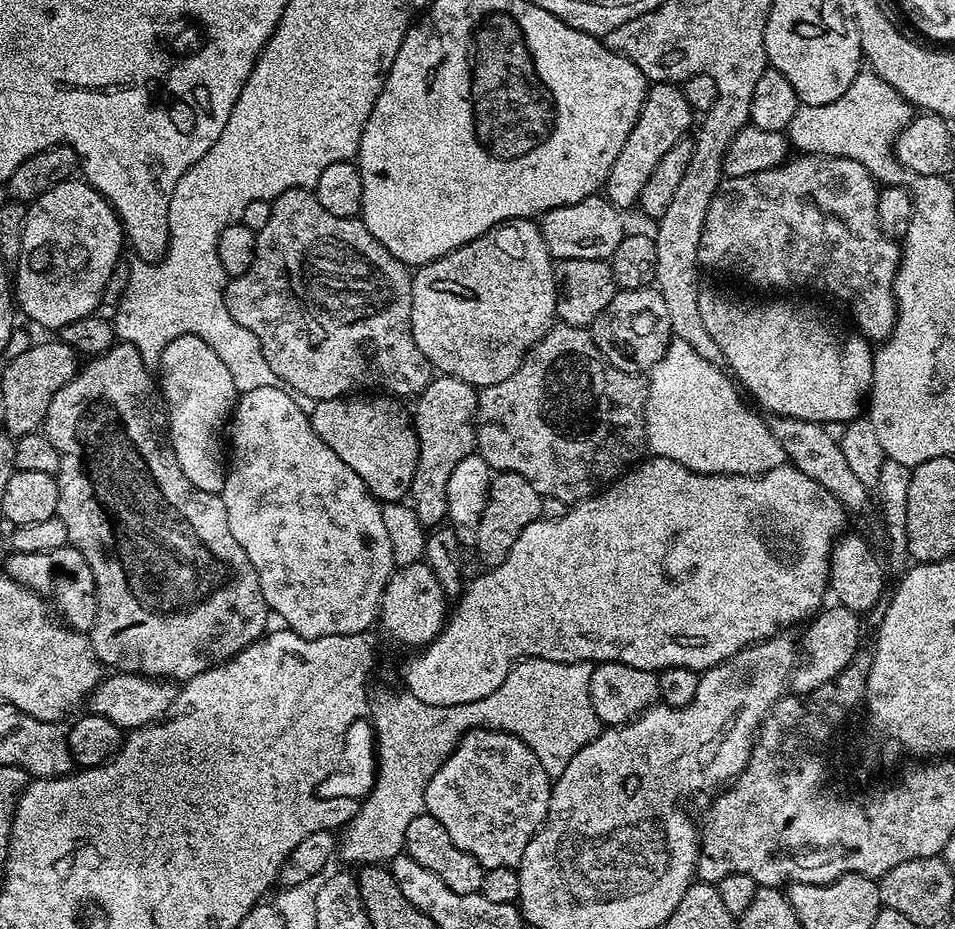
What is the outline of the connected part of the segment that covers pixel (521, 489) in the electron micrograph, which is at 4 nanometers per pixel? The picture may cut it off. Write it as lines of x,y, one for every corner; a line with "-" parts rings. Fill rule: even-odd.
498,472
491,477
488,501
482,511
482,520
478,525
477,540
474,543
474,549
480,555
485,569
496,568
506,562
506,554
510,554
510,550
514,550
514,542
518,542
518,534
522,534
526,526
541,519
540,503
540,492
534,490
534,486
530,486
530,482
522,478
522,474

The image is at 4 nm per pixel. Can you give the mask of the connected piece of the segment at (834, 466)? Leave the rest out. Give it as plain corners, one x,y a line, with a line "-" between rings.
772,416
769,419
769,428
782,446
787,461
793,467
814,478
849,511
860,510
865,506
869,492
867,485
854,475
842,454
839,441
826,433
824,425
789,416

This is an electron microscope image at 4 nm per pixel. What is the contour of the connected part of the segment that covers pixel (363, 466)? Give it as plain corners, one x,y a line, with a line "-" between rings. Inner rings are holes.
372,394
369,400
341,398
321,400
310,414
313,430
366,482
372,495
381,502
403,501
409,495
420,453
414,420
404,413
403,403
384,394

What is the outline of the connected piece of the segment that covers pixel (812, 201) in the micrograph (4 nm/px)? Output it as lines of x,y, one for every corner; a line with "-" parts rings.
800,154
795,158
789,158
783,164
770,170
762,170
758,174
746,174
725,179
716,192
716,196
710,202
706,211
705,226
701,234
701,242
698,246
697,258
699,267
713,268
716,272
733,272
741,276
748,284
756,288
796,288
807,280
817,280
828,292
833,292
840,300
848,303
852,316
856,319
859,335
869,342
883,342
892,332
892,325
896,322
896,299
892,293
892,283
896,277
896,271
900,265
902,248
893,237
887,236
878,222
878,191
877,181
858,162
850,158
838,158
837,156
817,156
815,154

